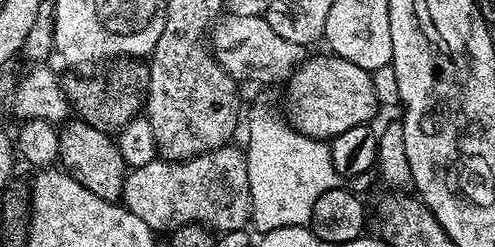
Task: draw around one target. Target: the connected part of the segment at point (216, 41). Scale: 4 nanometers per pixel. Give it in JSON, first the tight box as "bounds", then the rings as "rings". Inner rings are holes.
{"bounds":[211,16,306,86],"rings":[[[264,16],[227,17],[212,30],[211,48],[223,71],[227,71],[227,75],[234,77],[238,83],[254,81],[257,85],[280,86],[288,82],[306,60],[306,46],[287,43],[287,39],[280,37],[271,28],[271,23],[267,23]]]}

